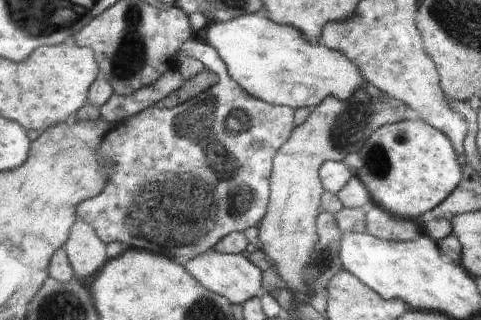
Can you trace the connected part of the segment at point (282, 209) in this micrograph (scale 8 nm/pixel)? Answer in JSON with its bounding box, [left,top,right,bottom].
[257,84,407,304]

